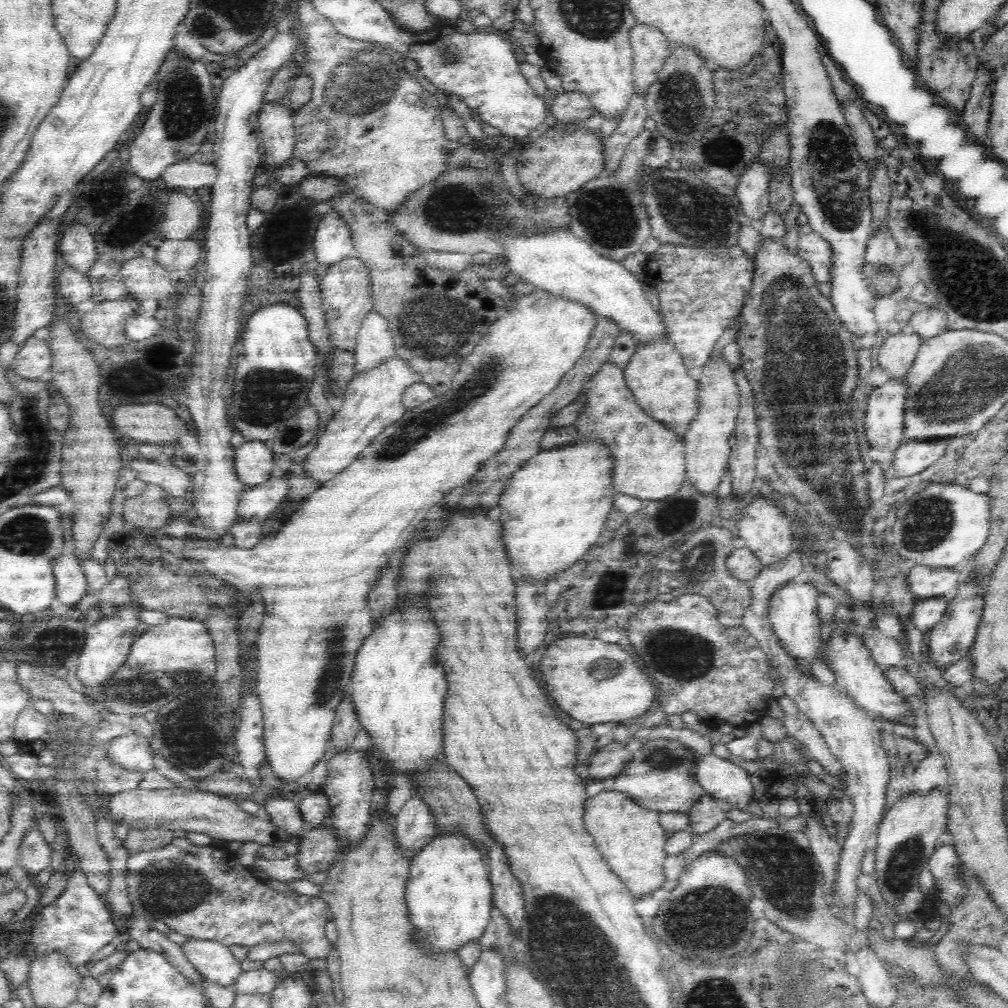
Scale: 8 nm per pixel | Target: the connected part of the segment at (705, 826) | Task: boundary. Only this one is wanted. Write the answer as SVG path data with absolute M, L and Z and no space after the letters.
M709 795L698 801L687 814L690 822L689 830L696 837L702 837L712 831L727 818L719 806L719 801Z

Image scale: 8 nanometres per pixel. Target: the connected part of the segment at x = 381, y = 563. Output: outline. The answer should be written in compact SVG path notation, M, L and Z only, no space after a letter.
M536 289L530 294L522 296L522 298L514 298L509 300L509 313L502 314L494 324L488 328L485 336L482 336L479 344L468 354L462 364L460 364L458 372L452 382L451 392L442 397L435 397L414 408L414 410L405 410L404 416L400 420L391 424L382 434L378 435L372 444L362 452L362 455L336 478L330 480L330 484L324 484L320 490L316 490L312 496L308 496L308 500L302 503L284 524L272 534L262 537L261 541L254 548L246 549L236 548L235 545L228 547L220 542L207 542L203 539L194 539L194 537L182 536L174 537L164 533L163 529L150 529L150 534L146 535L146 539L150 543L156 543L158 547L171 553L176 550L178 554L184 554L186 560L194 559L206 566L210 574L220 580L224 580L227 584L231 584L242 593L257 592L264 604L264 618L262 626L260 626L260 634L255 642L256 650L253 655L256 657L256 695L260 699L262 705L262 718L264 721L264 752L265 758L268 759L272 771L276 777L284 783L288 783L288 788L297 785L298 780L308 772L318 761L324 760L328 751L333 720L336 716L336 710L342 698L346 695L348 686L351 681L351 673L355 667L355 658L358 649L362 646L362 642L370 636L374 630L374 620L370 618L369 609L367 608L368 594L374 590L376 580L380 576L380 572L384 570L384 566L390 562L390 558L394 556L394 552L398 548L402 548L412 532L416 530L416 526L426 520L426 512L430 510L430 506L438 504L450 490L464 486L474 476L475 472L490 458L498 455L502 450L502 445L508 438L511 428L524 416L533 406L536 406L542 399L548 397L560 383L563 376L574 368L577 361L589 346L589 340L592 332L596 327L597 315L584 304L576 300L566 299L566 297L556 296L548 293L544 289Z

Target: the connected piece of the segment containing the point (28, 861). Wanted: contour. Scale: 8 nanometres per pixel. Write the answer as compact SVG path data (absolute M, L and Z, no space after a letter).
M37 822L35 828L24 838L21 847L20 866L27 869L32 877L51 866L51 849L38 828Z

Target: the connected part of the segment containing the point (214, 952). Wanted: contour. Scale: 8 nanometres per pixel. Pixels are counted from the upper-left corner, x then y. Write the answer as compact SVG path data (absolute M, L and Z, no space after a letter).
M186 939L180 949L190 964L212 984L233 985L242 972L241 962L234 959L228 947L217 941Z

